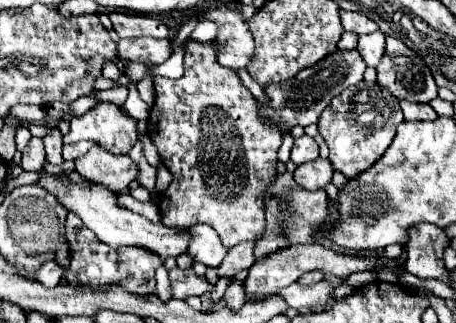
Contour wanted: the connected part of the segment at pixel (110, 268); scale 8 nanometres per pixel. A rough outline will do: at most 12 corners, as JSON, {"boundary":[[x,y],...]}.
{"boundary":[[67,215],[69,285],[155,291],[157,253],[111,249]]}

